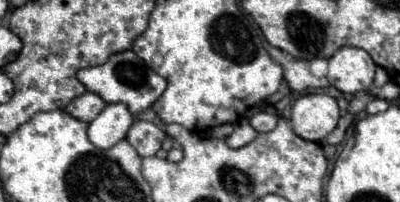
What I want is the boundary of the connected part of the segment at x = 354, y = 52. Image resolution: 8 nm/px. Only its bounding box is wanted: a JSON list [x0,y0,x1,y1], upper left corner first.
[329,47,377,93]

